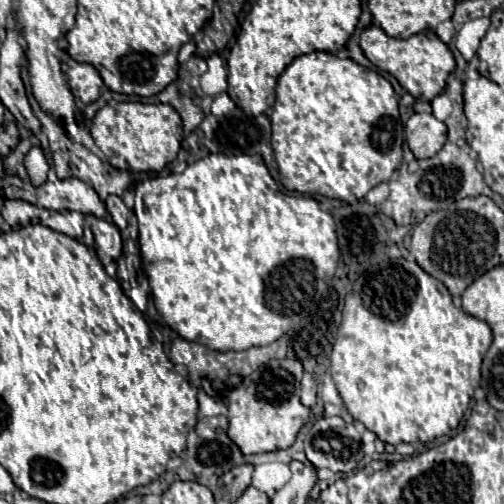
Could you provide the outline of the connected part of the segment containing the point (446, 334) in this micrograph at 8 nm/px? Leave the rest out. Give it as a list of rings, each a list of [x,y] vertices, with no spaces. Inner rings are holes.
[[[398,258],[398,260],[386,260],[386,262],[370,268],[368,272],[364,272],[354,282],[352,292],[346,296],[346,306],[344,306],[344,312],[342,312],[342,326],[338,330],[338,338],[334,342],[332,356],[330,356],[330,370],[332,370],[334,384],[336,384],[342,400],[344,400],[344,406],[348,408],[352,418],[362,422],[382,442],[394,444],[394,446],[400,444],[400,442],[428,444],[428,442],[432,442],[440,436],[446,436],[446,434],[450,434],[452,430],[458,428],[460,418],[468,410],[468,404],[470,404],[470,398],[472,398],[474,390],[480,386],[480,364],[482,364],[482,358],[488,352],[490,344],[492,344],[492,330],[484,320],[478,320],[474,316],[466,314],[462,308],[456,308],[452,304],[452,296],[446,290],[440,292],[440,282],[436,278],[432,278],[430,274],[426,274],[416,262],[408,262],[406,258]]]

